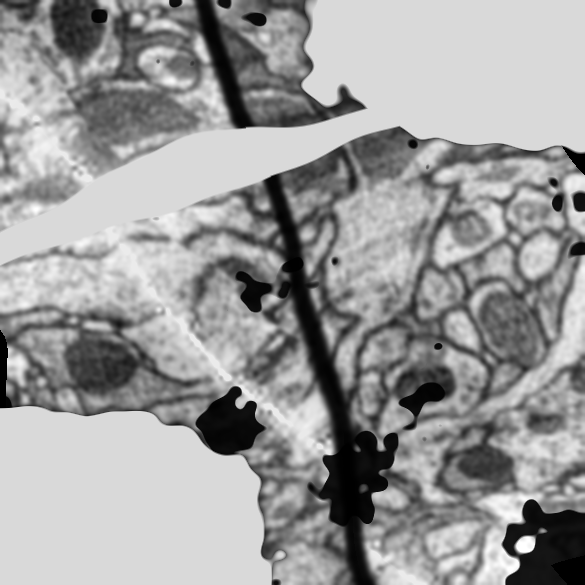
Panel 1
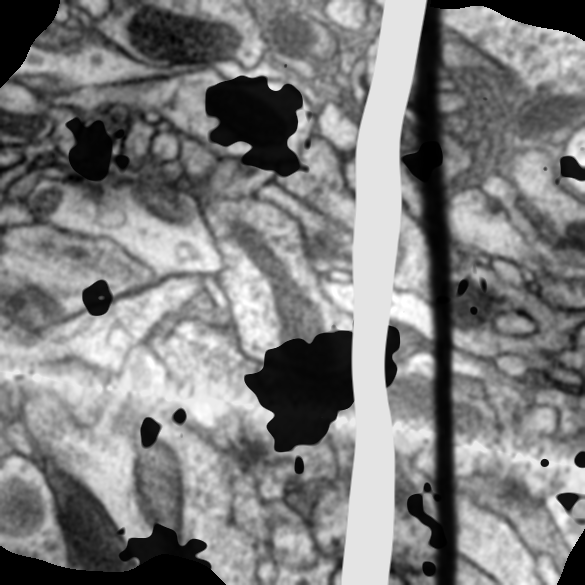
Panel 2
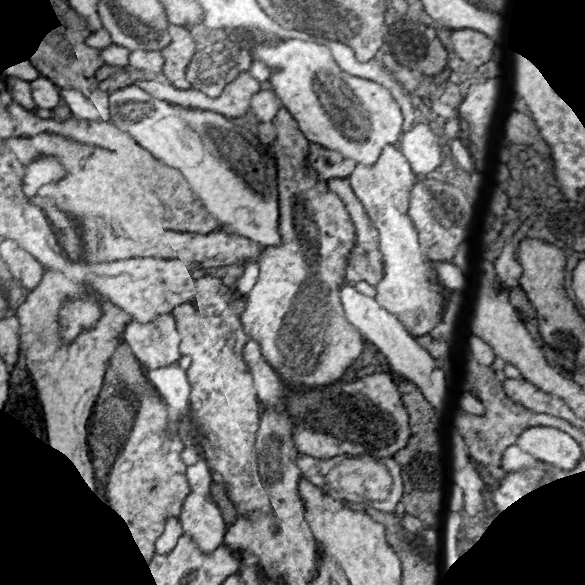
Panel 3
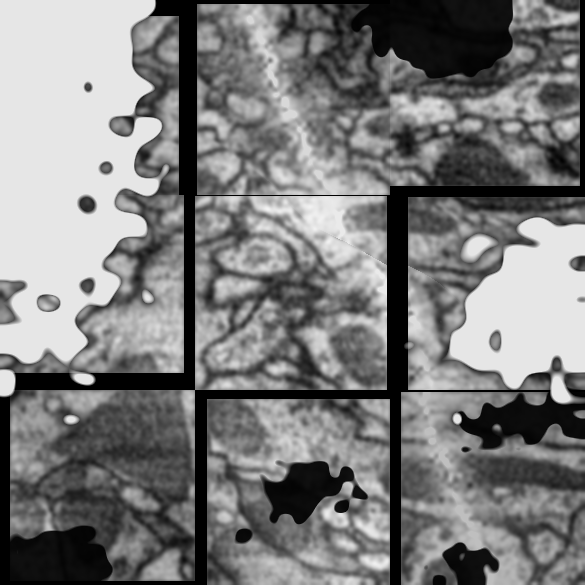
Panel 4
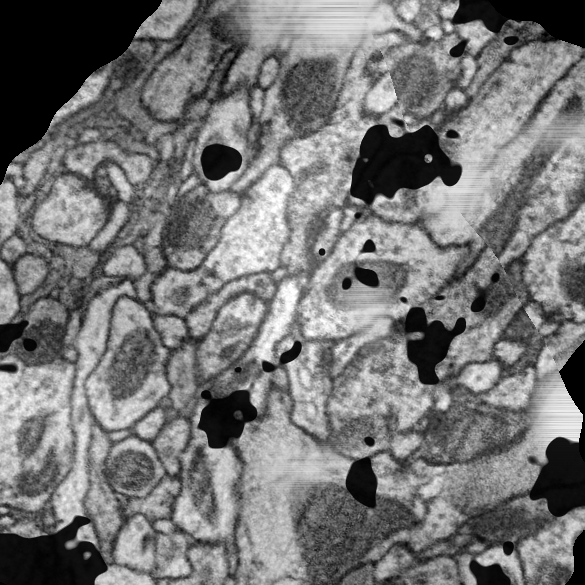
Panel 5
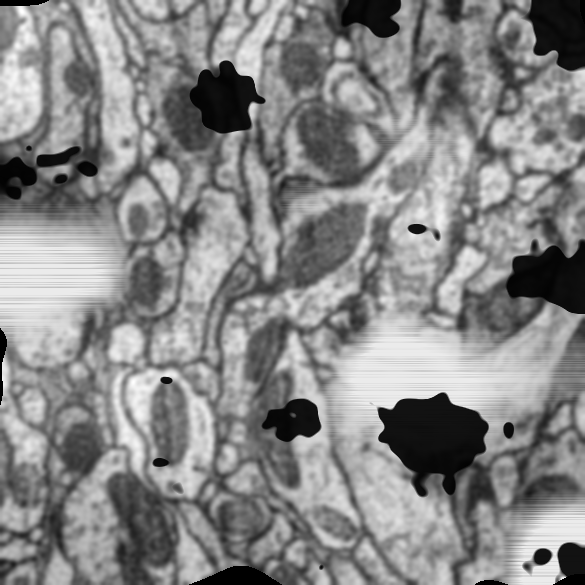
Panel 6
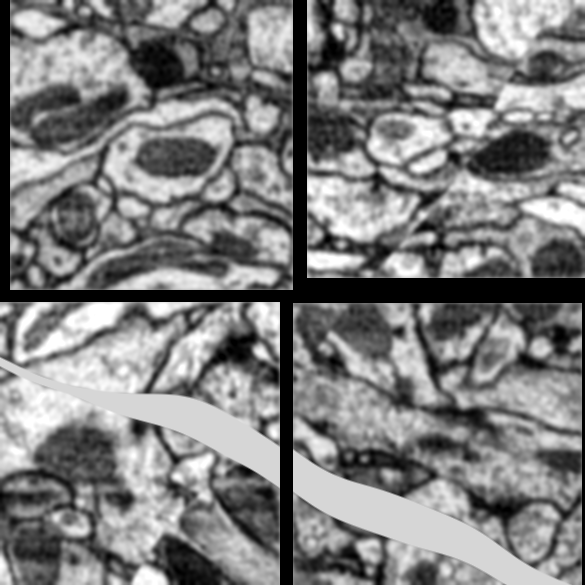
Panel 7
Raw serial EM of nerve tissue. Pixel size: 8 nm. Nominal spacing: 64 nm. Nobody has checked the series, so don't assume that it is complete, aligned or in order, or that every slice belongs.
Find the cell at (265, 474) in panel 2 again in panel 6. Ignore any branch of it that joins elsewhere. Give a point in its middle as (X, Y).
(496, 183)

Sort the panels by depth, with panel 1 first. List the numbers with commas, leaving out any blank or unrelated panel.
1, 4, 5, 7, 6, 3, 2

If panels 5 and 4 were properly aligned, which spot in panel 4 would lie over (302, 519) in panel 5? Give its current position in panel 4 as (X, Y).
(132, 400)

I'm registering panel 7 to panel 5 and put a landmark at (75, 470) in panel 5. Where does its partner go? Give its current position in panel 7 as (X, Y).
(52, 157)

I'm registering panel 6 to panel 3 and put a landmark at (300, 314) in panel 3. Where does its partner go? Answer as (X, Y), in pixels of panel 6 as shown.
(315, 266)

